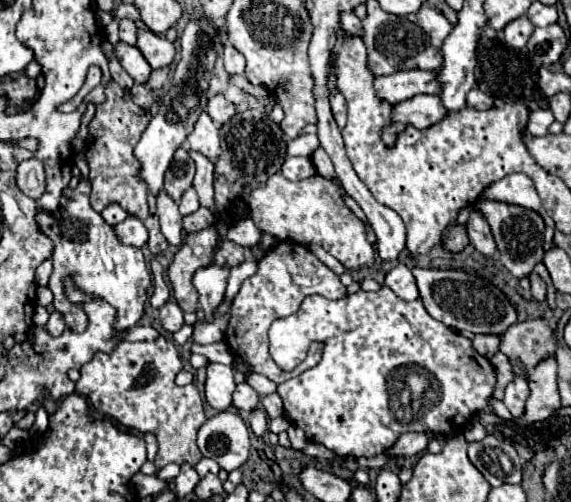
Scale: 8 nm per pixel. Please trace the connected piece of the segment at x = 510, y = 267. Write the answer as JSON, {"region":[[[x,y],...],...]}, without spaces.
{"region":[[[483,201],[477,205],[479,211],[483,213],[483,217],[487,219],[489,227],[491,227],[491,233],[495,237],[495,243],[497,243],[497,251],[499,251],[499,263],[517,279],[523,279],[527,277],[535,265],[539,261],[543,261],[543,255],[545,255],[545,241],[543,241],[543,231],[545,231],[545,225],[543,225],[543,219],[539,213],[535,211],[529,211],[529,209],[523,209],[519,205],[509,205],[509,203],[493,203],[493,201]]]}

